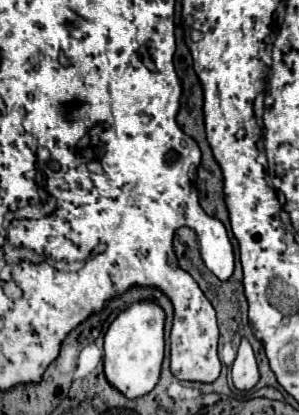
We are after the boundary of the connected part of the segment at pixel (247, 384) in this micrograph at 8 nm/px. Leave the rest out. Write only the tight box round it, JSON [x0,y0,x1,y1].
[231,340,259,392]

